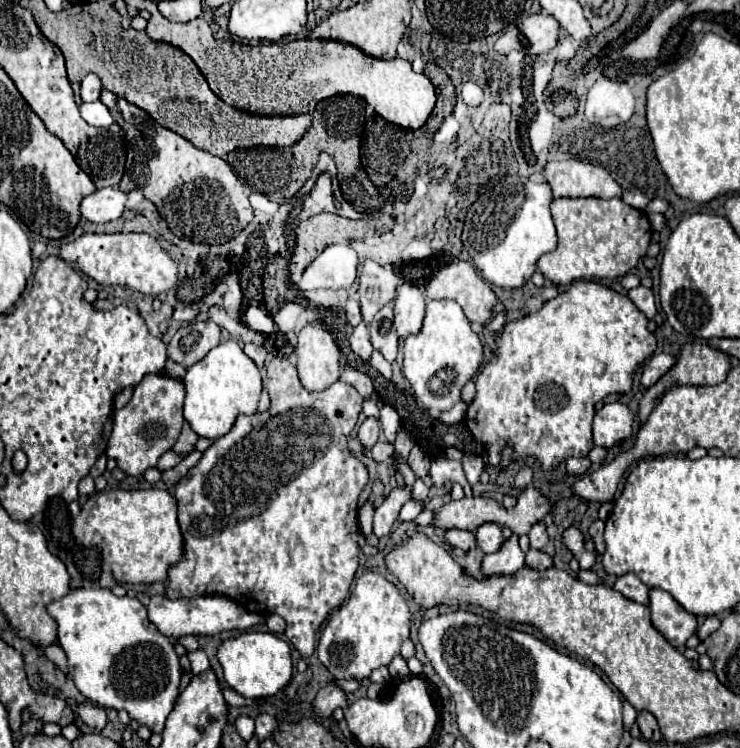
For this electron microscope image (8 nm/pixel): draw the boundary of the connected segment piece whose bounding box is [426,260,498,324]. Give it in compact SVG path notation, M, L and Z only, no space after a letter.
M454 260L444 266L426 286L430 298L456 300L470 322L486 324L492 318L492 310L498 302L490 284L478 274L478 270L464 260Z

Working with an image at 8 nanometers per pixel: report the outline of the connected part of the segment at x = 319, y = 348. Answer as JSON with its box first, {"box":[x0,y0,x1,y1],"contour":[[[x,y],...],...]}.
{"box":[298,326,341,392],"contour":[[[306,326],[298,334],[298,376],[308,392],[322,392],[341,375],[341,352],[324,328]]]}

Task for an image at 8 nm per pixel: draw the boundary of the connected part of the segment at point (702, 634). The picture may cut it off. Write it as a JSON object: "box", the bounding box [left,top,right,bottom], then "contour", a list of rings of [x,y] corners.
{"box":[698,616,720,642],"contour":[[[708,616],[708,618],[704,620],[704,624],[698,628],[698,638],[700,638],[700,642],[702,642],[706,636],[710,636],[718,626],[720,626],[720,618],[718,618],[718,616]]]}

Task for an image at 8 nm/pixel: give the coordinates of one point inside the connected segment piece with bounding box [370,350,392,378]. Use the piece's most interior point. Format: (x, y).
(377, 361)

